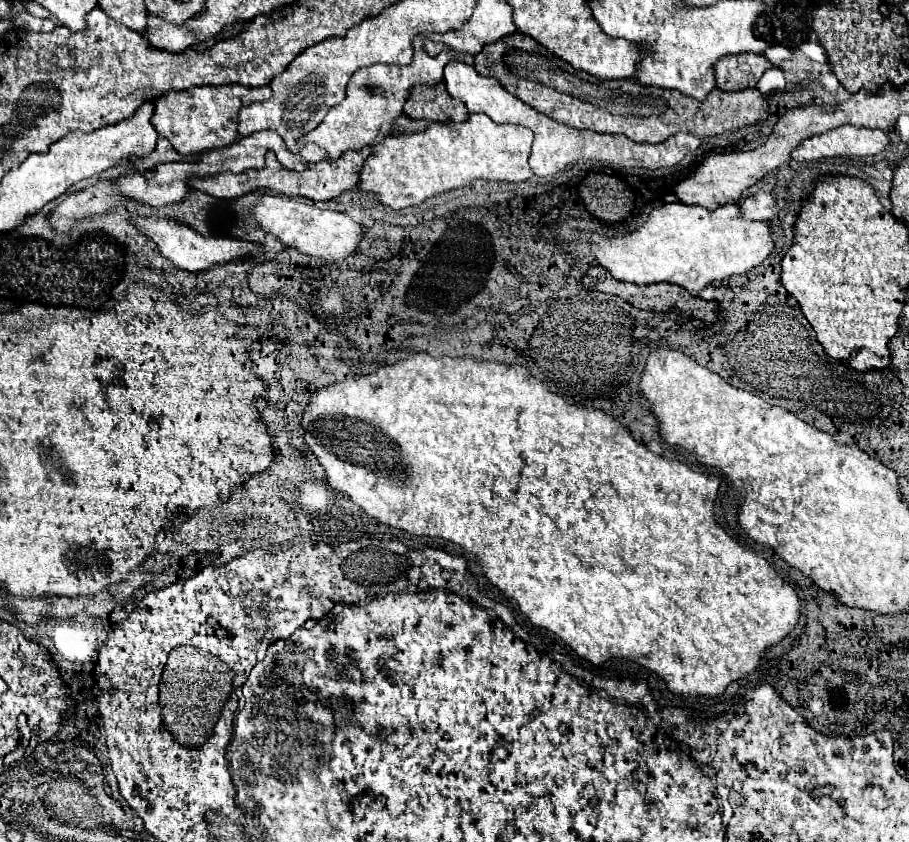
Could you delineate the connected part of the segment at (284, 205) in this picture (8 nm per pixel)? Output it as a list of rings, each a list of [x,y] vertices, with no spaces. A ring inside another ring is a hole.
[[[260,195],[258,203],[252,209],[252,219],[264,233],[274,235],[286,247],[292,247],[304,255],[320,257],[328,263],[344,259],[358,249],[358,241],[362,239],[362,225],[352,221],[348,215],[340,211],[320,209],[300,199],[288,199],[278,195]]]

